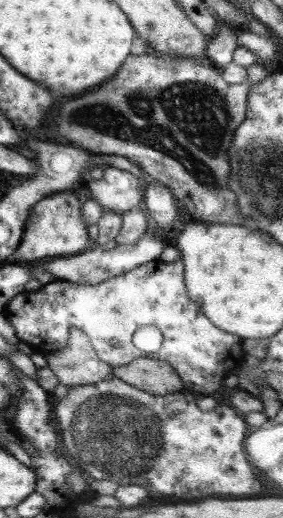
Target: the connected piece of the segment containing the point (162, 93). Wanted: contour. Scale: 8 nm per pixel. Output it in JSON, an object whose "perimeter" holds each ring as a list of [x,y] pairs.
{"perimeter":[[[141,54],[126,56],[116,76],[102,84],[98,90],[62,104],[52,118],[52,128],[58,136],[66,138],[72,147],[84,149],[92,155],[115,155],[126,158],[143,171],[146,179],[163,184],[171,195],[188,208],[192,218],[204,223],[226,223],[232,216],[240,216],[242,224],[246,217],[241,216],[235,204],[235,196],[226,188],[228,158],[226,150],[230,146],[232,132],[244,120],[248,89],[250,84],[264,80],[266,70],[260,65],[247,67],[247,79],[240,84],[228,84],[217,73],[211,63],[186,57],[157,56]]]}

